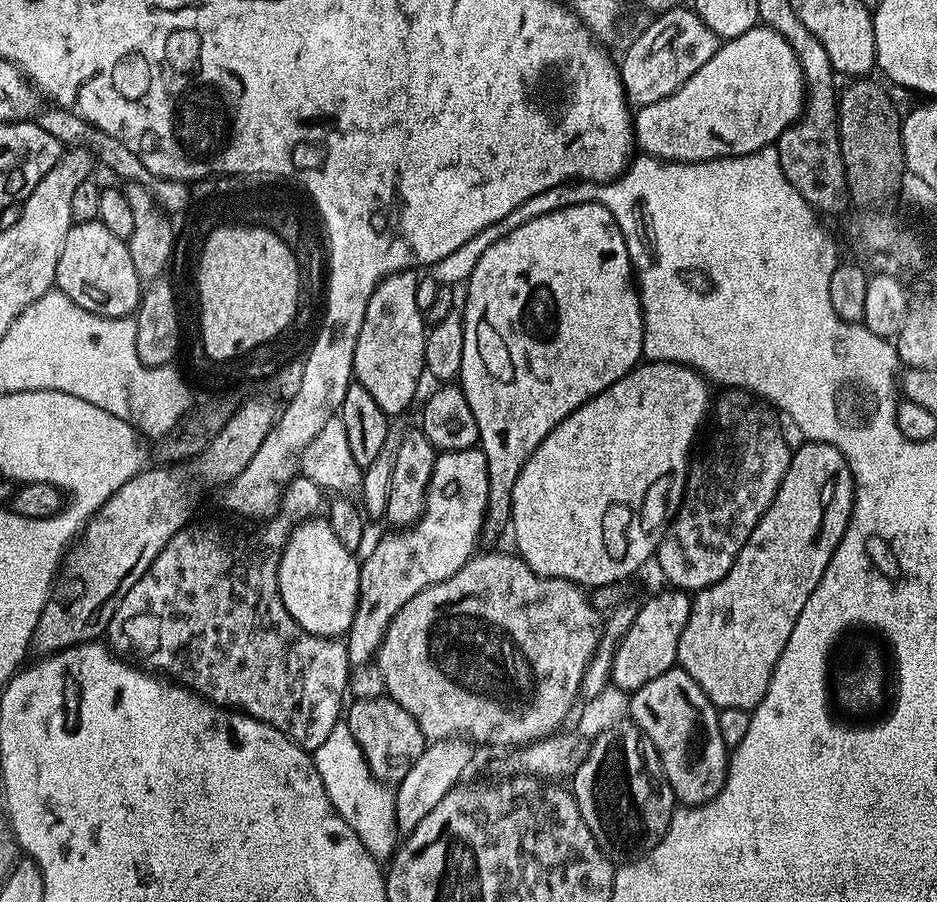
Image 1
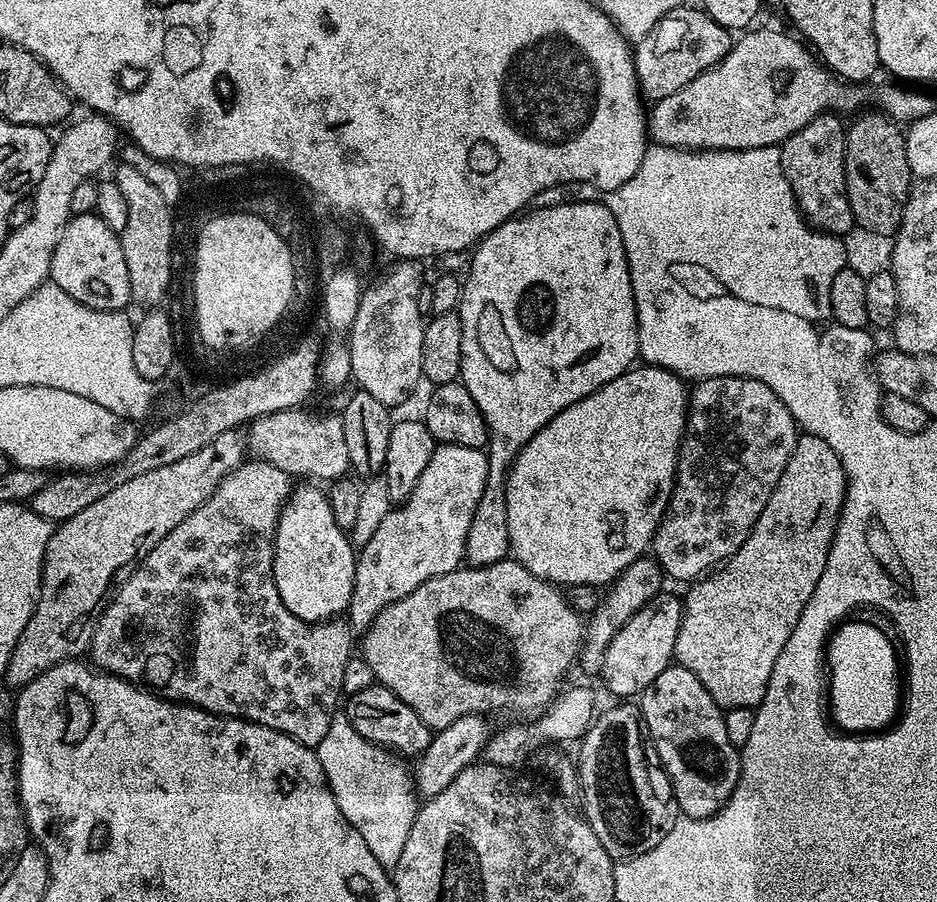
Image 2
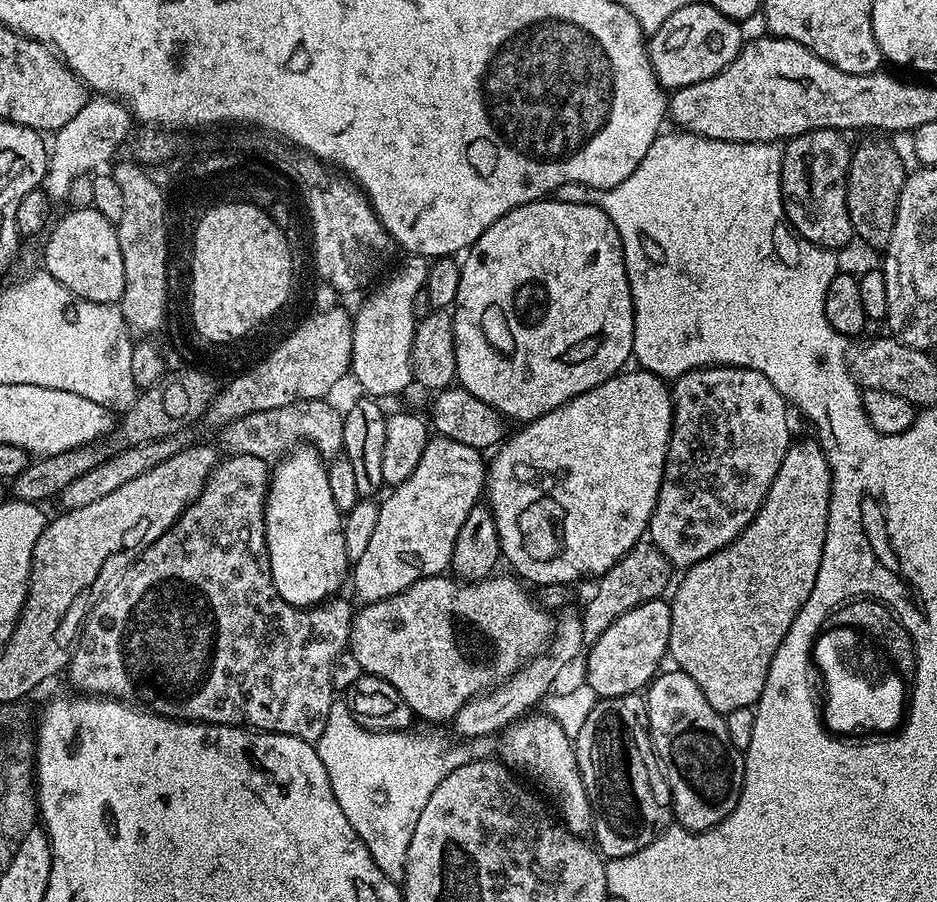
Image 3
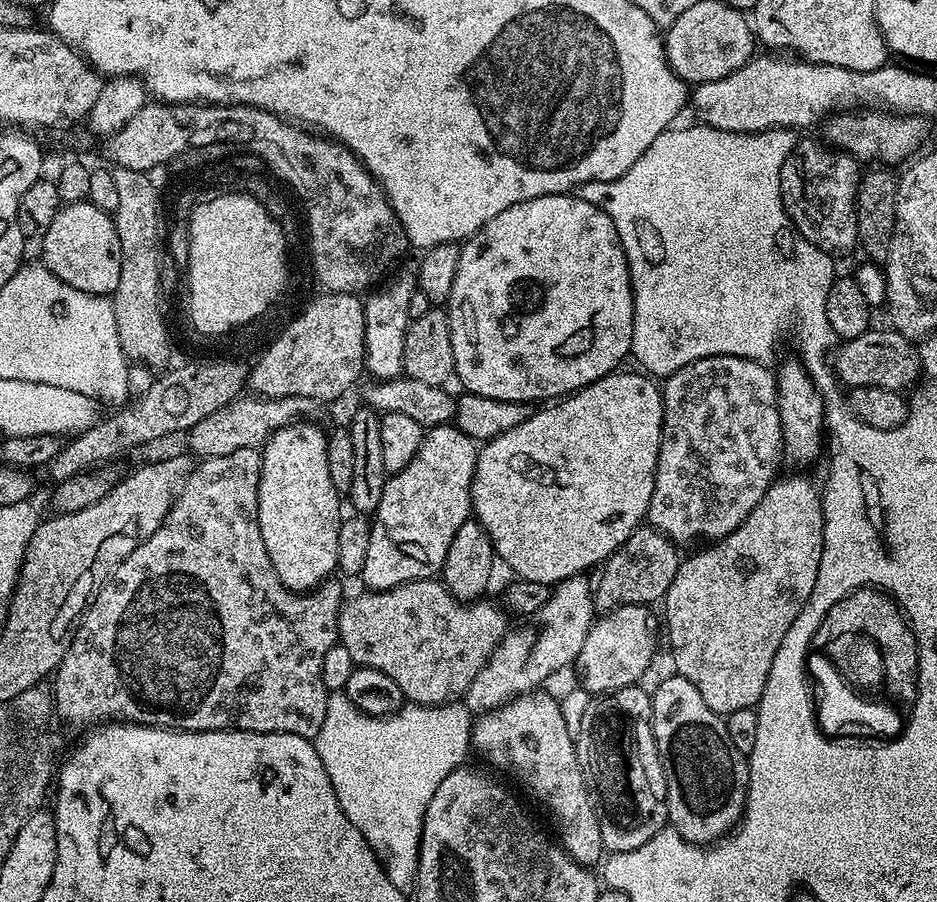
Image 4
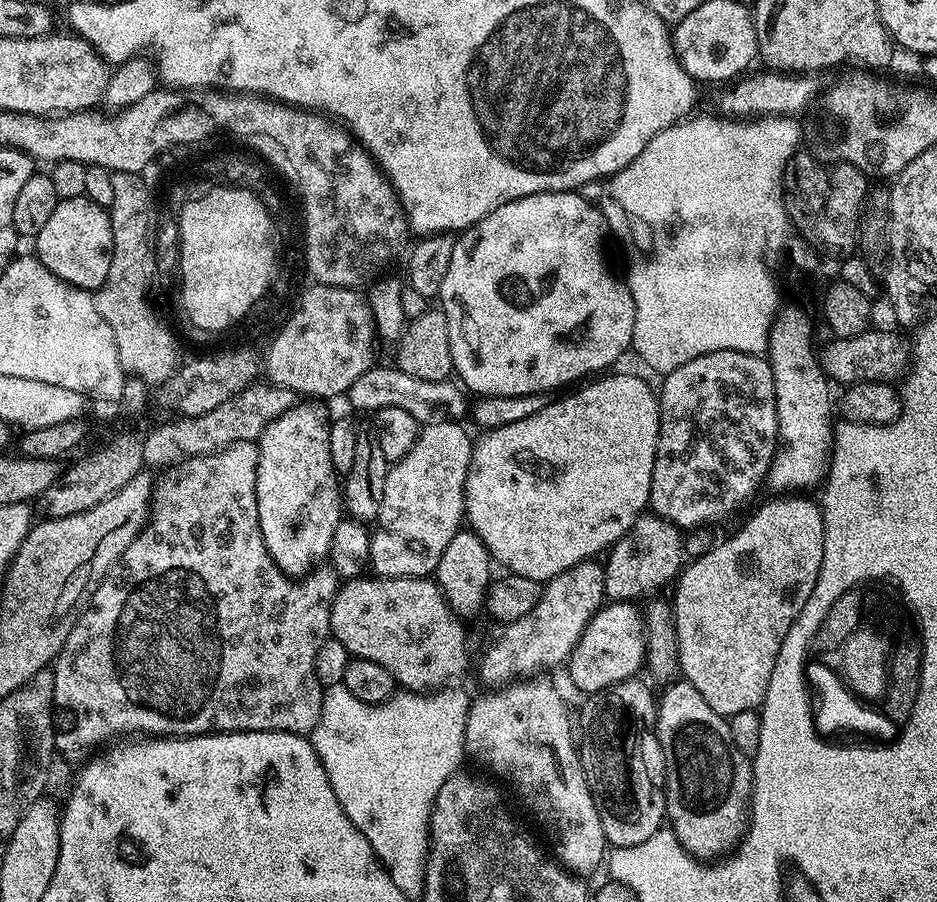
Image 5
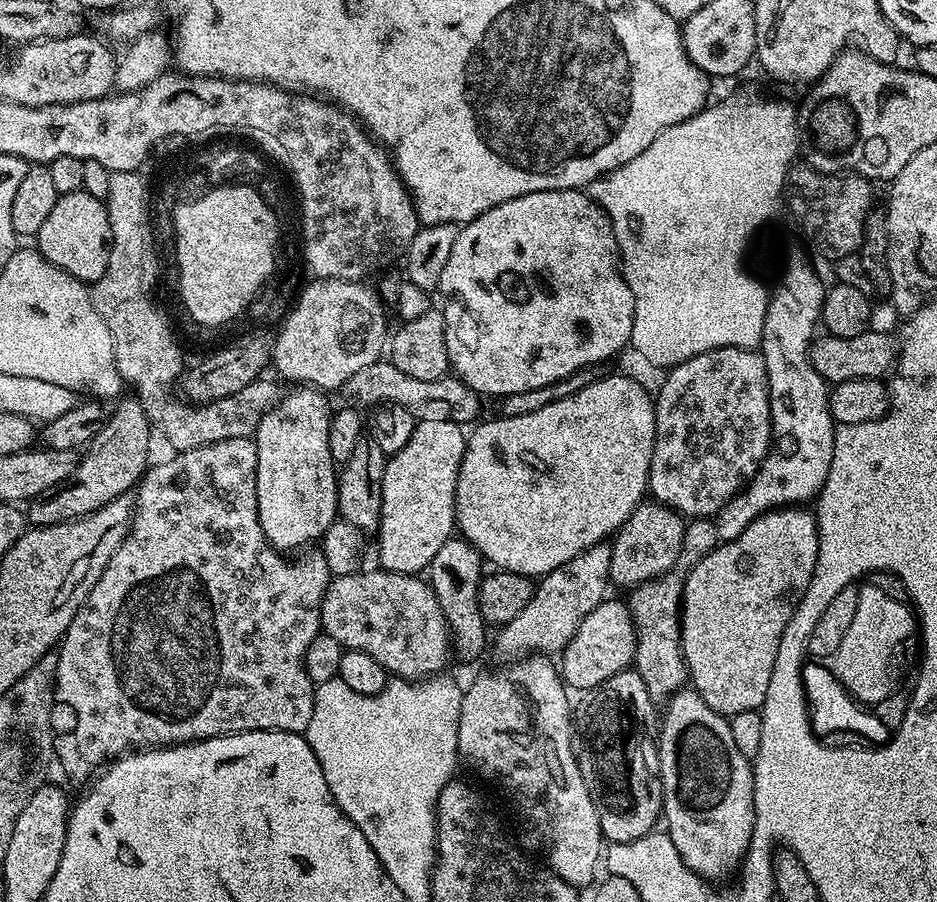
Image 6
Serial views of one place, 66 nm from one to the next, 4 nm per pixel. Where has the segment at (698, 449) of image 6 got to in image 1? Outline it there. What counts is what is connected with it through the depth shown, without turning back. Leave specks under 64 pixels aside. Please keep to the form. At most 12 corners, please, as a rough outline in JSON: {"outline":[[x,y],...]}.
{"outline":[[743,390],[714,404],[654,564],[689,594],[734,566],[793,449]]}

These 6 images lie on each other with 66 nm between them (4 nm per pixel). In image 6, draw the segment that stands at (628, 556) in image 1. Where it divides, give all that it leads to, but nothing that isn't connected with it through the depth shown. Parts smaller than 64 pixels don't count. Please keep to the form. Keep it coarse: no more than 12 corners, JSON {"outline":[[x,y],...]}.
{"outline":[[628,376],[467,433],[456,528],[542,577],[645,499]]}

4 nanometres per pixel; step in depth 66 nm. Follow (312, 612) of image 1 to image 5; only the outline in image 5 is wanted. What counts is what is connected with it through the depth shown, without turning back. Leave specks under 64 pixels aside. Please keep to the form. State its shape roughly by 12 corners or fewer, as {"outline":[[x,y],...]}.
{"outline":[[304,403],[258,441],[258,522],[289,578],[342,518],[328,424]]}

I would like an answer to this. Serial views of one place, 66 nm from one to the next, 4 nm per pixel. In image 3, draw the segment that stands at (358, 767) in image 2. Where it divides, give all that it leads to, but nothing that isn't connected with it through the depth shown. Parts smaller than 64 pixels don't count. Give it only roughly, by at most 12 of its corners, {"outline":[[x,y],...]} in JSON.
{"outline":[[333,702],[314,742],[378,870],[403,881],[414,826],[462,755],[371,732]]}

